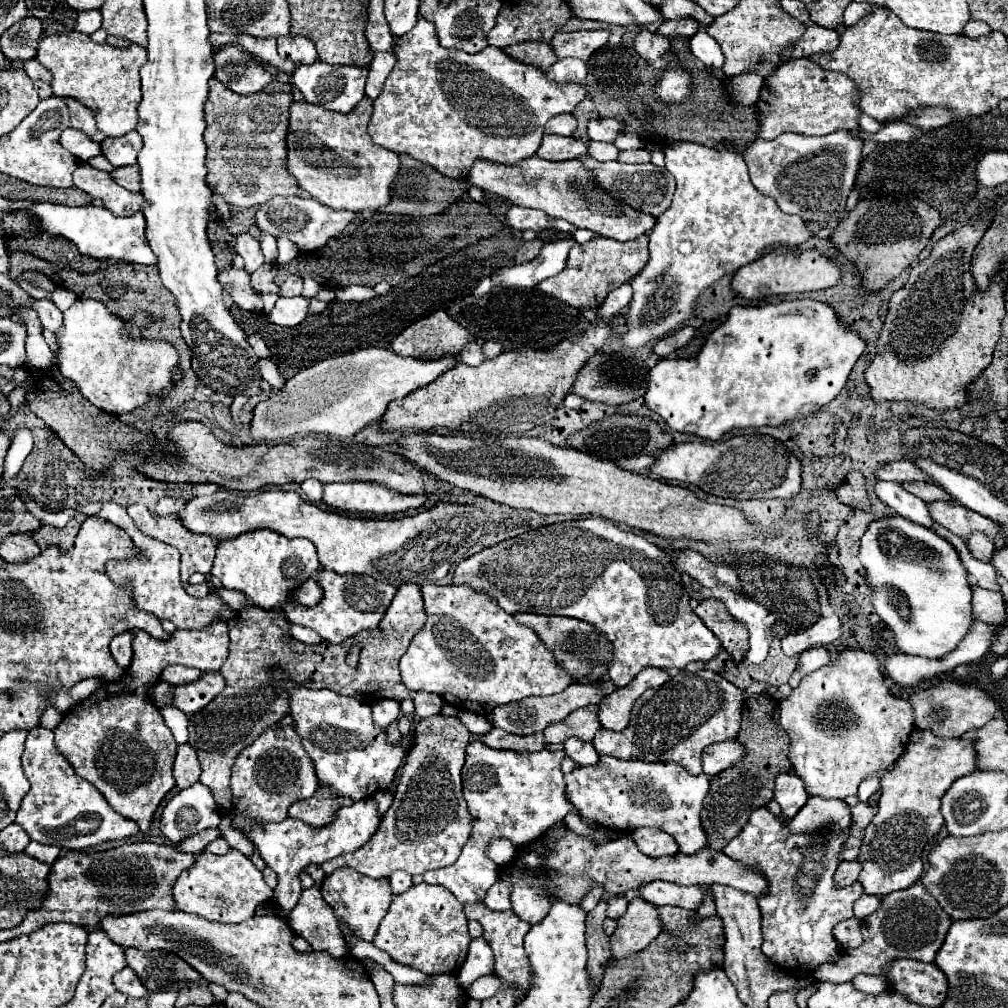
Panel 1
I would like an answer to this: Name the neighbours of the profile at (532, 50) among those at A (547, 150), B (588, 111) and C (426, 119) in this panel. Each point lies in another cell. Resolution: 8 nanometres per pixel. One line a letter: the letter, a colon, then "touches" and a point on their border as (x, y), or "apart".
A: apart
B: apart
C: touches (523, 62)

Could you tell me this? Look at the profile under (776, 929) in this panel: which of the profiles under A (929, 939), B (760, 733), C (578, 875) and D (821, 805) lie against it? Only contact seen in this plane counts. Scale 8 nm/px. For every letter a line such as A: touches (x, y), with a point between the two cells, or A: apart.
A: touches (828, 963)
B: touches (744, 825)
C: touches (749, 868)
D: touches (814, 832)

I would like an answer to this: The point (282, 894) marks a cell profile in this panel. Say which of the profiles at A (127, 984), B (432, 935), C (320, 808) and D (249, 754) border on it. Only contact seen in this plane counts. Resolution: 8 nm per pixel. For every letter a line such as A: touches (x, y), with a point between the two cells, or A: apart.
A: apart
B: apart
C: touches (322, 825)
D: touches (258, 822)

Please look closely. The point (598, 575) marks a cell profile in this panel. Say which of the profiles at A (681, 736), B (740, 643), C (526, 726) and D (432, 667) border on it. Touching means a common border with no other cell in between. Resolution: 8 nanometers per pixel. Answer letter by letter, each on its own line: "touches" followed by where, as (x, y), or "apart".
A: touches (682, 669)
B: touches (709, 629)
C: touches (612, 681)
D: touches (485, 595)

